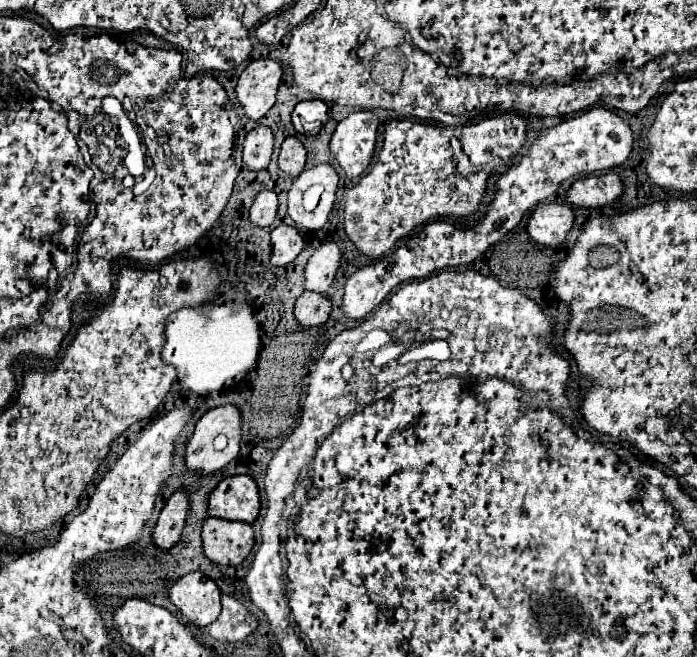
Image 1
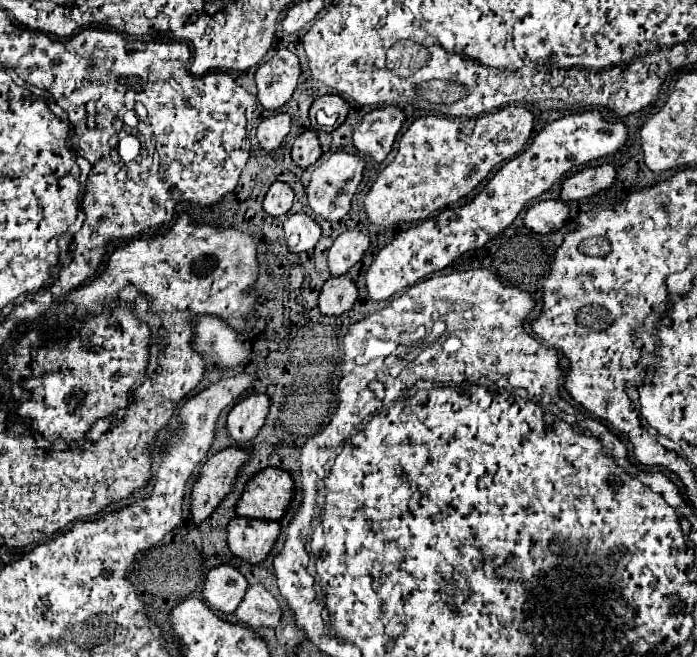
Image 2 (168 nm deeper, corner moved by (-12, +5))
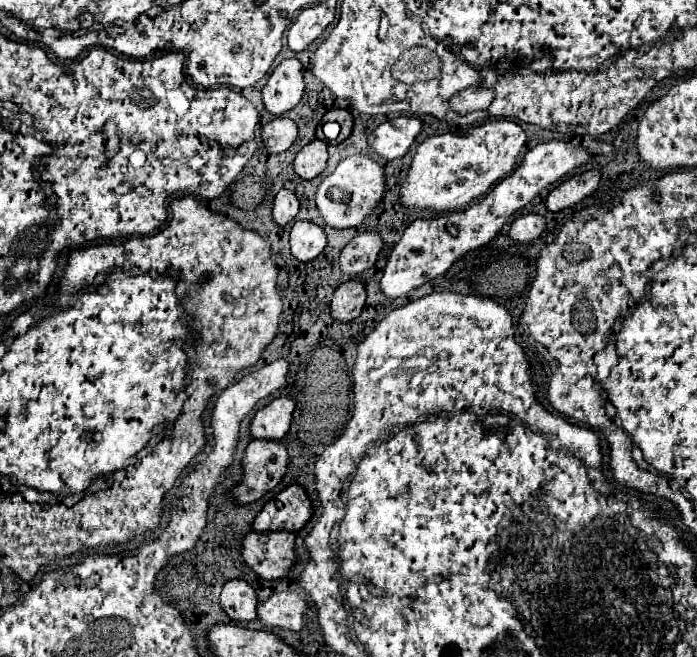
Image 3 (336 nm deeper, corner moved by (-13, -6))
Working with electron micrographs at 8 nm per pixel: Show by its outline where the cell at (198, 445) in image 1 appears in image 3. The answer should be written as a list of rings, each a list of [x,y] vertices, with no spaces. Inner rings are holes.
[[[281,396],[255,412],[249,434],[257,440],[279,440],[287,434],[293,414],[293,400]]]

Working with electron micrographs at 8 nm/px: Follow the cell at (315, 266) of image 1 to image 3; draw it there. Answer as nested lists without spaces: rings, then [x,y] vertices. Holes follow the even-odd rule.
[[[361,232],[361,234],[357,234],[341,250],[341,256],[339,256],[341,272],[357,276],[357,274],[369,270],[375,264],[381,246],[383,246],[383,240],[379,238],[377,232]]]

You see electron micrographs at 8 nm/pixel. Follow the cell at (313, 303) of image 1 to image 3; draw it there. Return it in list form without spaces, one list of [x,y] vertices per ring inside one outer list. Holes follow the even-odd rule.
[[[349,280],[341,284],[331,300],[331,316],[341,322],[349,322],[361,314],[365,306],[365,286],[361,280]]]

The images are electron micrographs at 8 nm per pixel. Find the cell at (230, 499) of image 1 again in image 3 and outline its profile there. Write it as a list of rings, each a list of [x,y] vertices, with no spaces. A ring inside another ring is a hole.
[[[289,484],[285,490],[281,490],[275,496],[275,500],[267,502],[261,508],[261,512],[253,520],[253,530],[297,532],[307,524],[311,514],[313,514],[313,508],[305,490],[299,484]]]

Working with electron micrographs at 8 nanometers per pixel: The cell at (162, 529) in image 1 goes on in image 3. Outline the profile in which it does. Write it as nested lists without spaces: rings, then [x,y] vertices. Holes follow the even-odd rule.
[[[273,440],[249,442],[243,464],[241,482],[231,488],[231,498],[237,504],[259,500],[265,492],[275,488],[287,470],[287,450]]]

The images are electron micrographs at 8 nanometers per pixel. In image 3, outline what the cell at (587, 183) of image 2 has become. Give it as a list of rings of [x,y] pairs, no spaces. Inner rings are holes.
[[[587,170],[587,172],[575,174],[567,182],[559,184],[557,188],[553,188],[549,192],[549,196],[547,196],[547,208],[551,212],[573,208],[583,198],[591,196],[599,188],[599,182],[601,182],[599,170]]]

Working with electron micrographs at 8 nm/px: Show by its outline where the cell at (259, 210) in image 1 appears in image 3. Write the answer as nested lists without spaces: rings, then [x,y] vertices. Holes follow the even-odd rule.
[[[279,190],[273,202],[273,220],[279,226],[289,224],[299,212],[299,200],[291,190]]]

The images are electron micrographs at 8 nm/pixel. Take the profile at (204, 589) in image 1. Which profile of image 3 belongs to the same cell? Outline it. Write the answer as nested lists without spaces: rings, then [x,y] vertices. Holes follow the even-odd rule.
[[[229,580],[223,584],[219,604],[231,620],[249,622],[255,620],[257,608],[257,594],[245,580]]]

